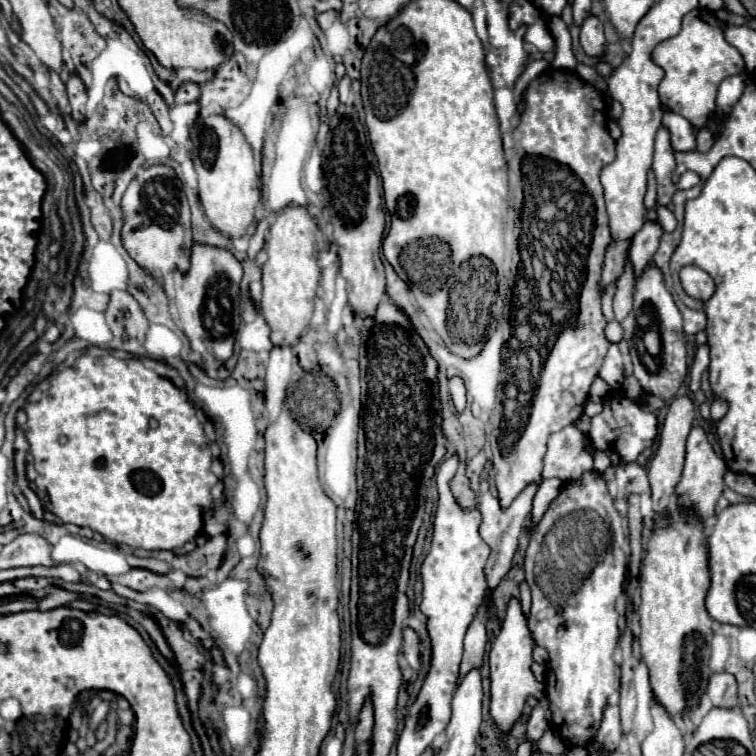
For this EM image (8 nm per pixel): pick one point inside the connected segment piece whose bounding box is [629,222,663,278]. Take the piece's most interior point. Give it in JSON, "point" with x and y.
{"point":[644,245]}

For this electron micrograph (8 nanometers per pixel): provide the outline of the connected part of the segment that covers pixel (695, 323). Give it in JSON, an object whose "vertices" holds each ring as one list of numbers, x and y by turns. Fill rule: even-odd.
{"vertices":[[675,298,675,304,683,316,683,328,687,334,697,334,697,332,705,330,705,312,703,310,691,310,677,298]]}

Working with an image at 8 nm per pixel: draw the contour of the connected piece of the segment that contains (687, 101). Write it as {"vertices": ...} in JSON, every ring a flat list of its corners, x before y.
{"vertices":[[695,8,683,16,681,32,673,38,659,42,651,54,653,62,665,70,665,76,659,84,661,104,671,108,671,112,687,118,695,132,701,130,715,112,715,96,723,78,741,74,745,70,743,56,737,48,727,44,719,20,713,12]]}

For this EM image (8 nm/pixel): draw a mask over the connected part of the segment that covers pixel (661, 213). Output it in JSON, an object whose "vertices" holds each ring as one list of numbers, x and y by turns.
{"vertices":[[665,206,657,209,658,220,665,232,672,232,677,227,677,220,674,214]]}

